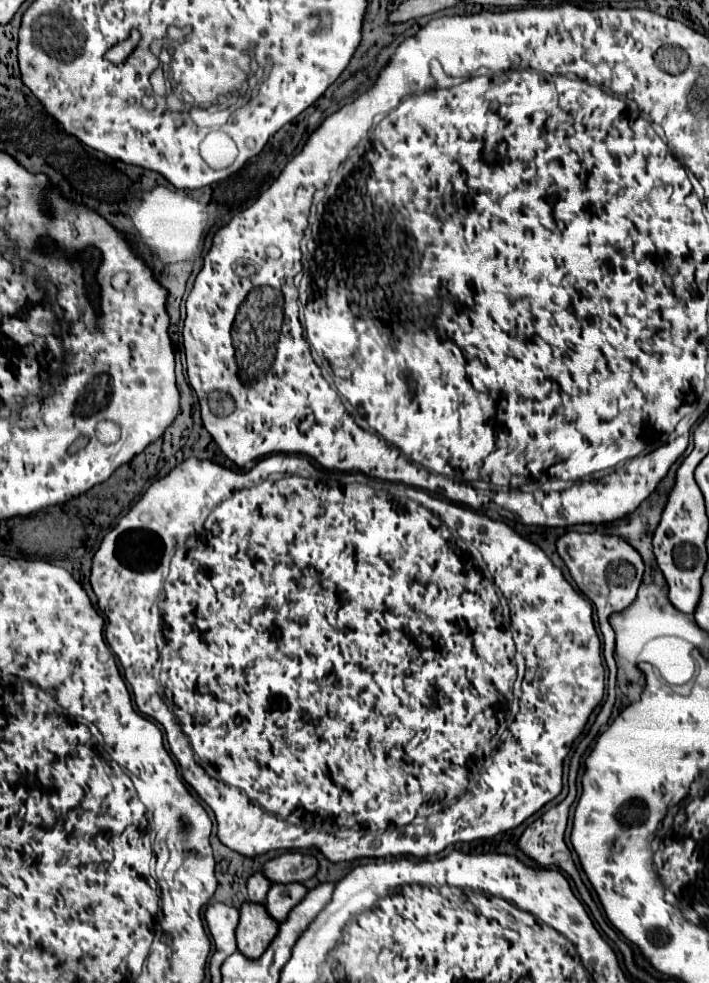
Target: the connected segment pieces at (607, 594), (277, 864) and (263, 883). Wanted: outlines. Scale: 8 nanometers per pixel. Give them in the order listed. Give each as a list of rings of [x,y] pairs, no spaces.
[[[569,531],[557,539],[557,553],[571,571],[573,581],[577,583],[579,591],[589,597],[589,601],[597,609],[601,633],[603,633],[603,657],[607,661],[611,677],[617,673],[613,649],[615,649],[615,631],[609,625],[609,615],[615,611],[623,611],[627,605],[633,603],[637,589],[643,577],[643,561],[641,555],[621,537],[615,535],[599,535],[599,533],[577,533]]]
[[[283,853],[271,861],[267,861],[261,873],[271,883],[305,883],[317,871],[317,859],[313,855],[303,853]]]
[[[255,873],[249,881],[247,881],[247,899],[251,903],[263,903],[265,897],[267,897],[267,889],[271,887],[271,883],[261,877],[259,873]]]

